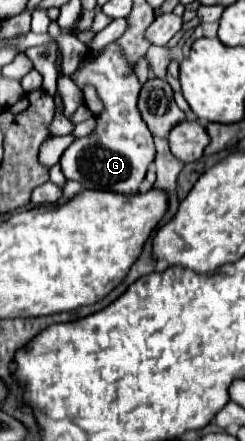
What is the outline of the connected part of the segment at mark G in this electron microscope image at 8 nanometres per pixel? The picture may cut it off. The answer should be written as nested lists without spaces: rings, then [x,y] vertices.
[[[111,42],[89,64],[79,66],[71,80],[81,90],[85,86],[93,86],[97,90],[99,100],[103,102],[103,112],[95,114],[95,130],[89,136],[75,138],[73,144],[63,152],[59,164],[63,168],[65,178],[77,180],[83,188],[89,190],[135,194],[145,178],[147,166],[155,158],[155,146],[153,136],[137,110],[141,82],[131,70],[129,60],[123,56],[123,50],[115,46],[115,42]]]

